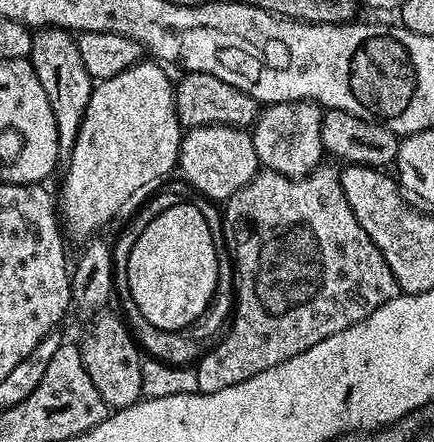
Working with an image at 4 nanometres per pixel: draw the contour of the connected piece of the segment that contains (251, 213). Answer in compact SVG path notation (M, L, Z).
M326 167L314 168L299 180L293 180L284 174L276 174L269 170L259 170L241 190L225 201L222 225L236 269L236 307L233 309L228 331L201 360L197 361L199 392L228 390L228 386L236 386L236 382L244 382L264 370L272 370L272 366L280 366L288 362L288 358L296 358L296 354L304 354L304 350L316 346L316 342L324 342L324 338L332 334L340 334L340 330L348 330L348 326L356 326L364 318L368 318L368 314L384 306L384 302L399 295L398 283L392 270L388 270L388 262L384 262L384 254L380 254L380 250L376 250L376 242L372 242L372 238L364 234L364 226L356 222L356 214L352 214L352 206L348 206L348 198L344 198L339 169Z

